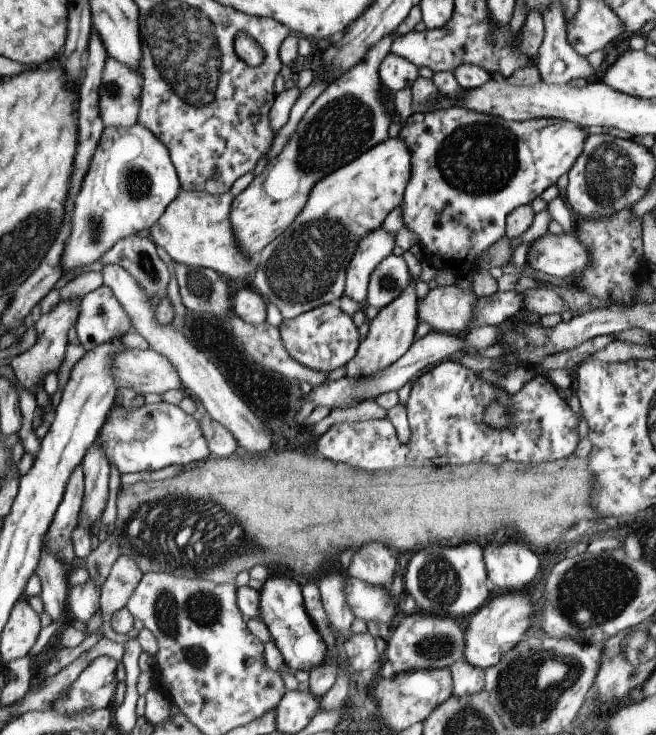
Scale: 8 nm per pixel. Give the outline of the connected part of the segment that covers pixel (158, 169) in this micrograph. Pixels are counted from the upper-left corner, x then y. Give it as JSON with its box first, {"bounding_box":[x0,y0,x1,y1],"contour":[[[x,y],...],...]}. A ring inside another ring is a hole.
{"bounding_box":[60,124,180,276],"contour":[[[142,124],[101,131],[68,212],[70,229],[60,254],[62,276],[93,264],[118,240],[146,234],[180,190],[175,167],[161,141]]]}

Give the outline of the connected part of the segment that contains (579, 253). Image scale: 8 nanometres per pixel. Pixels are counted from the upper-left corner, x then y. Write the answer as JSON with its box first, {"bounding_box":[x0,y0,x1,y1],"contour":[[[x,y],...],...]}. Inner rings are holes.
{"bounding_box":[526,230,589,280],"contour":[[[547,230],[529,243],[526,250],[529,268],[559,280],[575,278],[589,261],[586,250],[573,234],[551,234]]]}

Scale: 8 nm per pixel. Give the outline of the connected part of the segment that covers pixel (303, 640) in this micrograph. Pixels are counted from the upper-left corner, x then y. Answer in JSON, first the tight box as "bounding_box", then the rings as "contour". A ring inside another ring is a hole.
{"bounding_box":[258,576,325,672],"contour":[[[267,576],[258,592],[259,618],[264,622],[270,634],[270,640],[277,647],[281,658],[292,672],[309,670],[322,660],[325,645],[321,635],[311,622],[303,608],[301,585],[293,579],[283,576]]]}

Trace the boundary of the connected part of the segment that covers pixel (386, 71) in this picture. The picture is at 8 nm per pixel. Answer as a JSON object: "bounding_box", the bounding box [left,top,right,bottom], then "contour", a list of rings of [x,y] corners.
{"bounding_box":[378,52,418,92],"contour":[[[389,52],[380,62],[378,77],[380,84],[387,90],[397,92],[413,85],[413,81],[418,77],[418,68],[408,60]]]}

